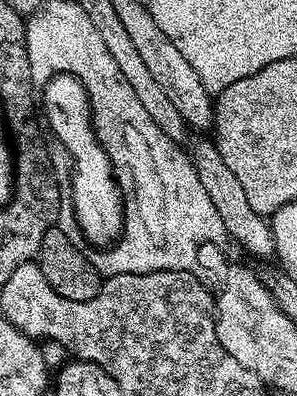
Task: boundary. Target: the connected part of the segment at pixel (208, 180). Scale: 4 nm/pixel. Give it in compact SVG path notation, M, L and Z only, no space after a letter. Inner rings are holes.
M214 141L199 142L195 147L190 147L189 153L194 161L197 176L201 176L201 185L205 187L209 200L213 200L213 208L217 208L225 224L228 239L232 243L240 242L255 258L274 259L275 241L270 221L264 215L253 212L241 183L237 181L237 176L233 176L225 160L221 160L221 152L215 147Z

